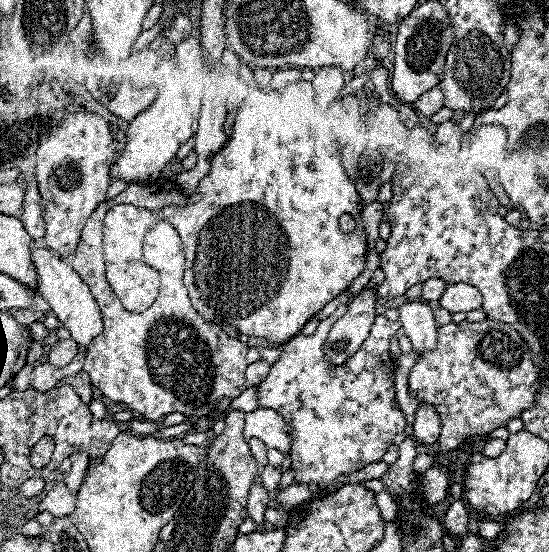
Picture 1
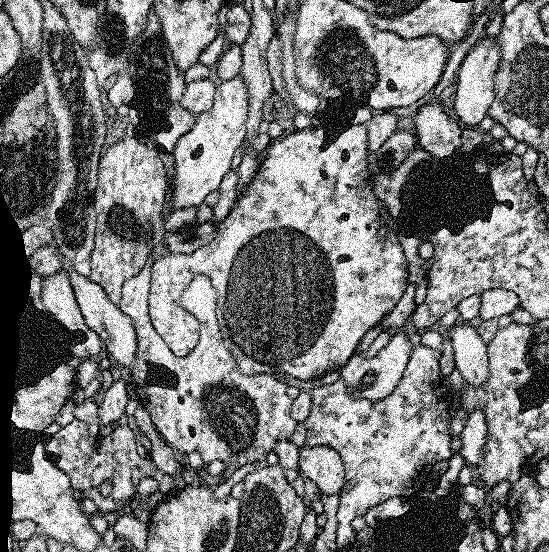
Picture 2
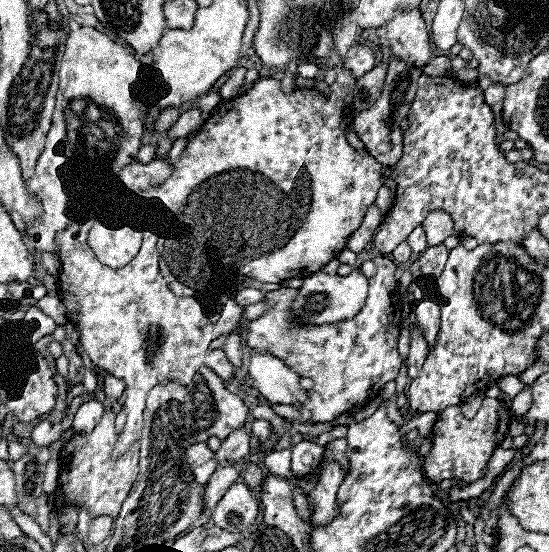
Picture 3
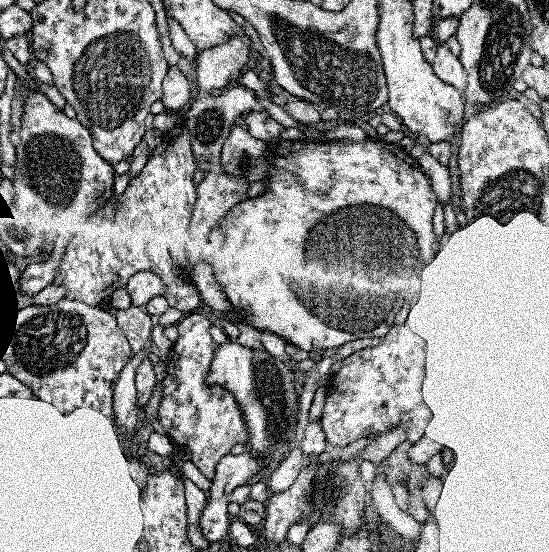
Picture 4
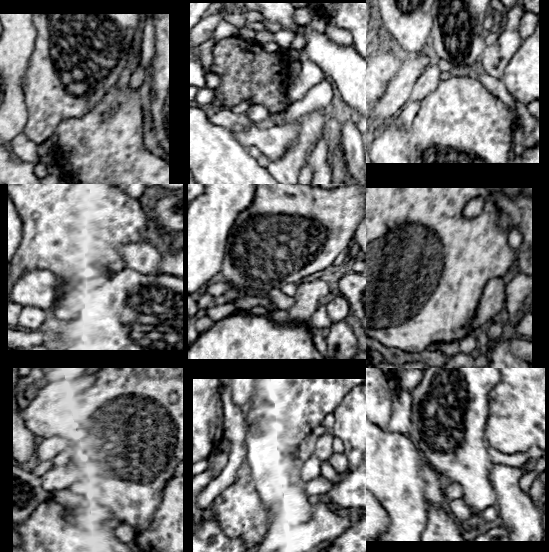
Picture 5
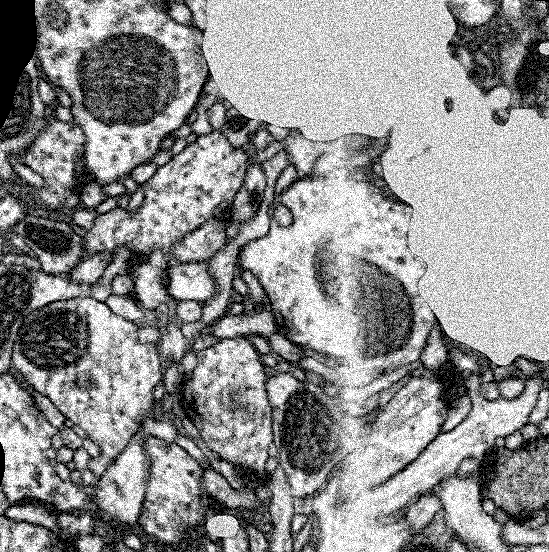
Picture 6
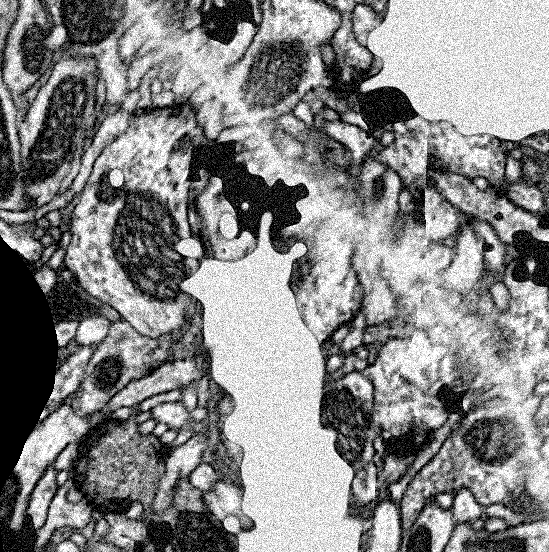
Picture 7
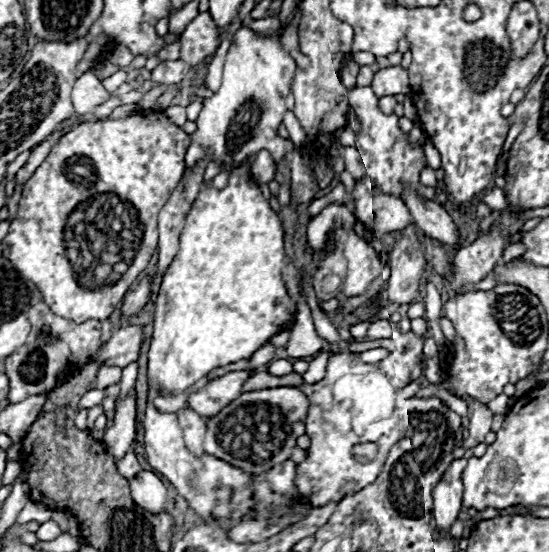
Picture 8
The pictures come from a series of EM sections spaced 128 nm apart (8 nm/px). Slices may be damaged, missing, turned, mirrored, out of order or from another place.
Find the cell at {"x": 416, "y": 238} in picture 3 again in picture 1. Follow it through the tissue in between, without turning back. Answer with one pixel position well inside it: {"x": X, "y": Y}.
{"x": 433, "y": 290}

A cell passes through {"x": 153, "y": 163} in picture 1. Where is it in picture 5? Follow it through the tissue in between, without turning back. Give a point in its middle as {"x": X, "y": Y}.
{"x": 193, "y": 253}

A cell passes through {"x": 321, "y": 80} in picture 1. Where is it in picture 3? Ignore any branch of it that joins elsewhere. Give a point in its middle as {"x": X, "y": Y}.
{"x": 361, "y": 59}

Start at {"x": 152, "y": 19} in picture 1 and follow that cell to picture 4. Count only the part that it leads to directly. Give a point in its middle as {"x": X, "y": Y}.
{"x": 444, "y": 30}

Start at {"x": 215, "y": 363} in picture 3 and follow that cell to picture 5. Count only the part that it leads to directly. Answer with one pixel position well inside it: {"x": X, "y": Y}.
{"x": 401, "y": 423}

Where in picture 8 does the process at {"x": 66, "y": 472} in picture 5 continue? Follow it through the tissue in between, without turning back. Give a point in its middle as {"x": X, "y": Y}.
{"x": 395, "y": 80}

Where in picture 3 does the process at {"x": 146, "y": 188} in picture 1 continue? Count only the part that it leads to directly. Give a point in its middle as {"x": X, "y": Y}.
{"x": 133, "y": 324}

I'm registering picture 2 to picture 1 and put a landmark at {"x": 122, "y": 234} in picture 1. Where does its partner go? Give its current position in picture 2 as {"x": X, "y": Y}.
{"x": 164, "y": 276}

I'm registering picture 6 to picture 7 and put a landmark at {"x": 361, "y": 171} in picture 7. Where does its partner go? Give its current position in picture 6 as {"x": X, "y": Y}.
{"x": 269, "y": 199}

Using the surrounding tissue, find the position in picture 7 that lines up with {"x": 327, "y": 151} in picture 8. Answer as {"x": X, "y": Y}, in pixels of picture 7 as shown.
{"x": 355, "y": 124}

